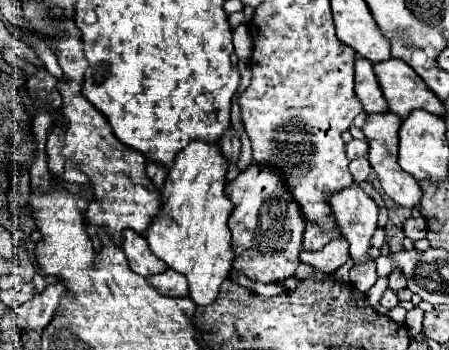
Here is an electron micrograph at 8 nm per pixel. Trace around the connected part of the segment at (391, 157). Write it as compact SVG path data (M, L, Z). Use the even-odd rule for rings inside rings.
M392 112L368 114L366 122L362 126L362 132L366 134L366 140L370 146L370 150L368 150L370 166L376 170L378 180L380 180L386 196L390 196L398 206L414 208L422 198L422 190L420 190L420 184L412 176L408 176L408 172L404 172L398 164L398 130L400 130L400 124L402 124L400 116L396 116Z

